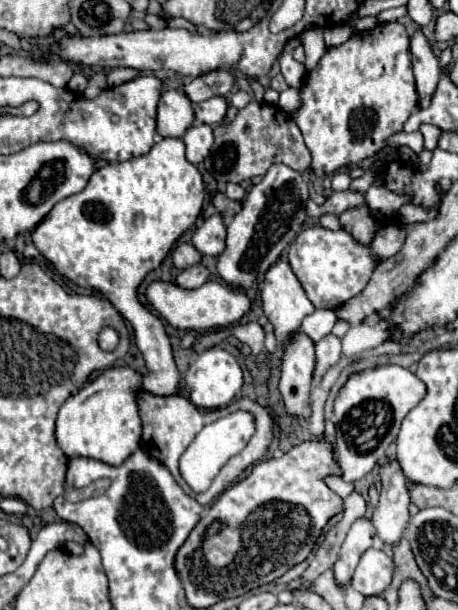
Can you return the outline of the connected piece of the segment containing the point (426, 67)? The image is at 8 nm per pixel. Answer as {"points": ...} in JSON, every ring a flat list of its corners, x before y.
{"points":[[417,31,411,37,411,55,413,55,415,87,419,95,417,109,427,109,427,105,431,105,431,97,439,81,439,63,421,31]]}

